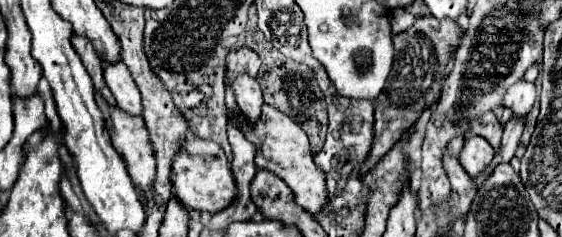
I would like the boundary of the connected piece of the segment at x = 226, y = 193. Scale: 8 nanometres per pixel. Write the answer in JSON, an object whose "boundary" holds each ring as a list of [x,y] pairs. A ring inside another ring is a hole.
{"boundary":[[[200,137],[180,141],[180,153],[174,155],[170,183],[174,187],[174,195],[186,209],[216,213],[228,207],[236,197],[236,185],[224,149],[218,143]]]}

